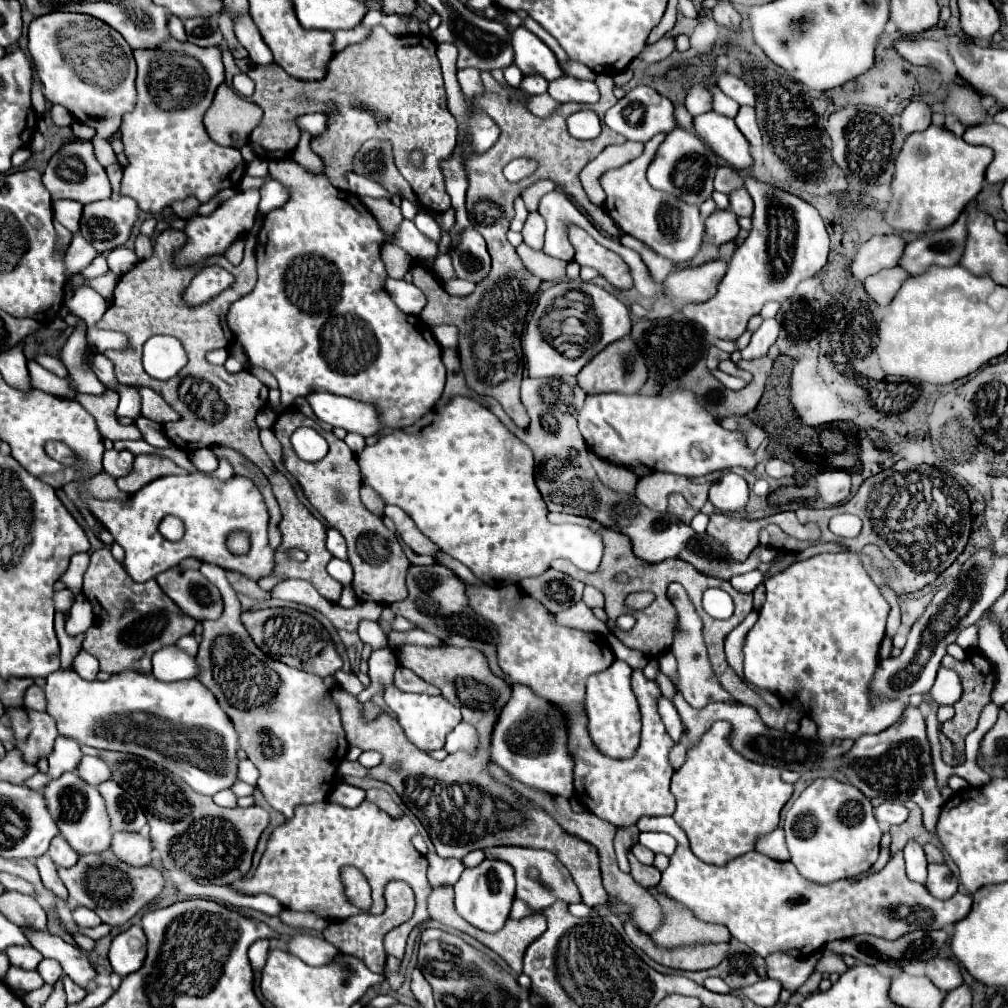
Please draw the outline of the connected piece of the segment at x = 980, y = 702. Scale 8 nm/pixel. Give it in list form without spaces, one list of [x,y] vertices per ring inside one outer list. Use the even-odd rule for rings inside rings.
[[[945,657],[943,665],[955,669],[959,673],[959,677],[961,677],[961,683],[963,683],[963,695],[955,705],[955,717],[941,725],[941,731],[955,743],[957,757],[961,757],[961,753],[965,749],[965,737],[977,727],[977,721],[979,721],[979,715],[981,715],[983,707],[987,703],[991,703],[991,689],[995,685],[995,673],[993,673],[991,663],[985,657],[969,657],[965,663],[955,661],[953,657]]]

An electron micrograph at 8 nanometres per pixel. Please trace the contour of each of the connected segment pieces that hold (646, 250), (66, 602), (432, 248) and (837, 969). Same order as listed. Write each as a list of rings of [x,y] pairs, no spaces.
[[[623,235],[621,243],[627,245],[627,247],[631,247],[631,249],[635,249],[643,257],[645,265],[649,267],[649,271],[651,271],[651,275],[653,275],[653,279],[657,283],[663,283],[667,279],[667,275],[675,269],[675,265],[673,265],[671,259],[665,259],[663,255],[657,255],[657,251],[653,251],[649,245],[641,243],[639,239],[635,239],[631,235]]]
[[[61,589],[61,591],[55,591],[55,593],[53,593],[55,611],[59,611],[59,613],[69,613],[73,601],[75,601],[75,595],[73,595],[73,591],[69,591],[69,589]]]
[[[403,219],[395,243],[415,259],[437,257],[437,253],[439,253],[439,245],[433,243],[431,239],[425,239],[425,235],[421,235],[421,231],[417,231],[415,223],[407,221],[407,219]]]
[[[825,949],[825,955],[821,957],[821,961],[817,963],[815,969],[821,971],[821,973],[845,973],[847,971],[847,965],[843,963],[843,957],[841,955],[831,953],[831,951]]]

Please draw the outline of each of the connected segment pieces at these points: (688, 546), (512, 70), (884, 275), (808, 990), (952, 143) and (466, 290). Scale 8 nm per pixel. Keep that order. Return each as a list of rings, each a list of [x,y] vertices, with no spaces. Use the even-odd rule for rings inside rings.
[[[525,377],[521,383],[521,401],[527,407],[531,423],[527,429],[517,429],[515,435],[527,443],[535,455],[535,481],[547,503],[549,511],[561,511],[571,515],[583,515],[601,521],[605,527],[621,531],[631,537],[633,551],[647,563],[657,563],[669,557],[691,563],[705,575],[729,579],[757,569],[757,549],[745,561],[733,561],[727,557],[725,547],[717,539],[709,539],[707,533],[695,533],[689,525],[681,523],[673,513],[649,511],[641,501],[621,491],[603,487],[597,479],[589,459],[587,445],[577,429],[577,413],[583,407],[585,391],[581,391],[575,377],[553,377],[553,379],[531,379]],[[553,439],[569,439],[569,443],[553,443]],[[711,545],[711,551],[709,551]]]
[[[511,65],[509,69],[505,67],[505,69],[503,69],[503,73],[505,73],[505,81],[507,81],[511,87],[519,87],[519,85],[521,85],[523,73],[519,71],[519,67],[517,67],[517,65]]]
[[[901,267],[885,269],[885,271],[879,271],[877,275],[871,275],[869,279],[865,279],[865,289],[875,303],[885,307],[893,301],[893,295],[897,295],[901,283],[909,277],[911,275]]]
[[[813,973],[801,987],[799,987],[799,993],[803,993],[803,995],[811,995],[811,993],[815,993],[817,989],[819,989],[819,983],[821,983],[821,973]]]
[[[931,125],[923,133],[917,131],[905,139],[895,161],[895,177],[891,183],[893,199],[885,211],[885,221],[901,231],[925,233],[949,227],[969,201],[977,197],[985,181],[985,169],[993,161],[993,149],[985,145],[969,145],[963,137],[953,135],[945,127]]]
[[[449,279],[447,287],[445,287],[445,291],[447,291],[449,295],[457,295],[457,297],[465,297],[465,295],[469,295],[473,289],[475,289],[475,283],[469,283],[469,281],[465,281],[465,279]]]

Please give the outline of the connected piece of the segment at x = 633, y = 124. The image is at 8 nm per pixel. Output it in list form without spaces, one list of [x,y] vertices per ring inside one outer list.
[[[639,85],[635,89],[631,89],[623,99],[617,101],[617,105],[613,105],[607,115],[605,115],[605,125],[621,135],[625,135],[629,141],[641,141],[647,143],[653,135],[657,133],[667,133],[671,131],[677,123],[673,117],[673,103],[659,95],[653,87],[647,85]]]

